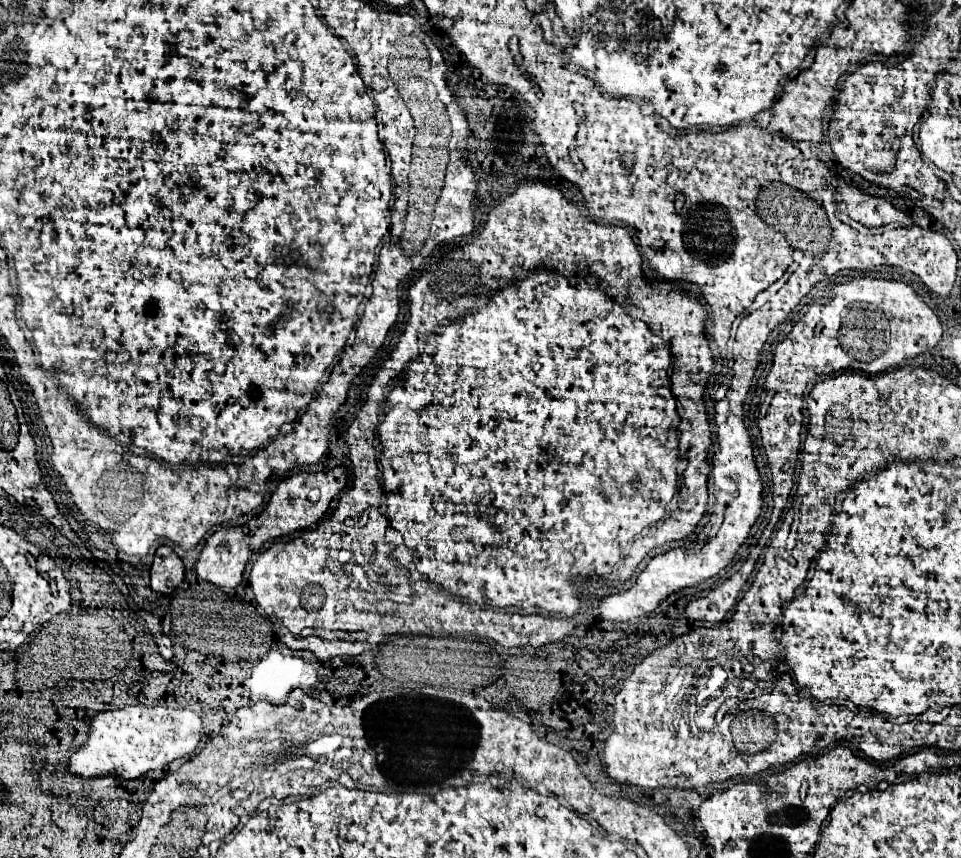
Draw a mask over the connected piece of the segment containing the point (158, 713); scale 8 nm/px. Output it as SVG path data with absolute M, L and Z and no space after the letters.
M126 706L120 710L112 710L112 712L98 712L92 720L90 720L90 736L88 740L82 744L82 748L72 756L68 772L82 776L82 778L94 778L94 776L104 776L104 774L118 774L124 780L132 780L132 778L140 778L142 774L150 772L150 770L162 770L166 768L172 760L182 758L182 756L190 756L196 748L198 742L202 738L202 720L196 712L192 710L174 710L168 706Z

